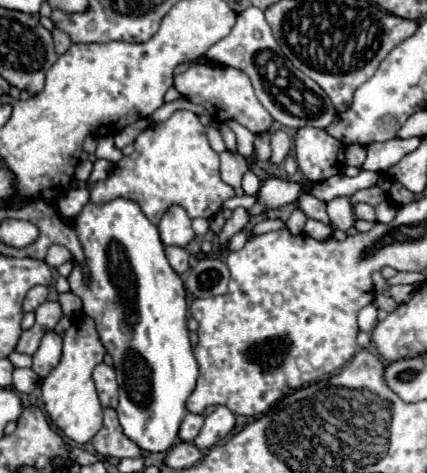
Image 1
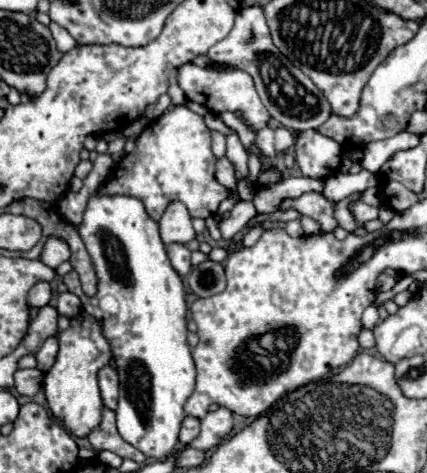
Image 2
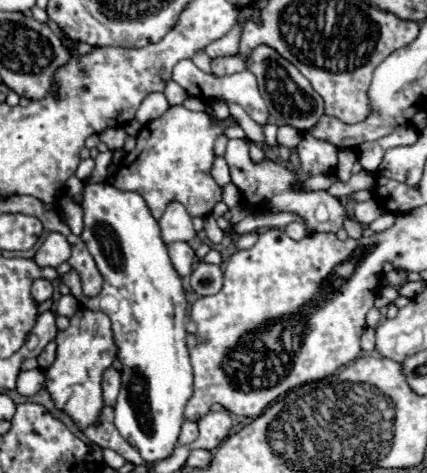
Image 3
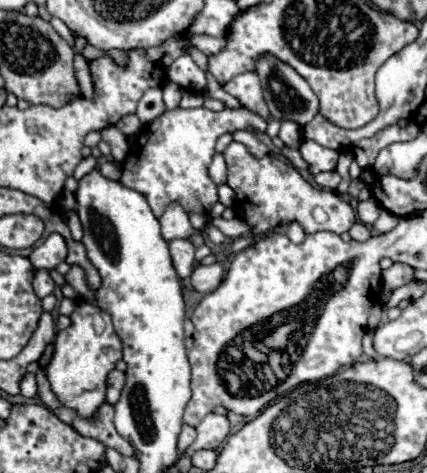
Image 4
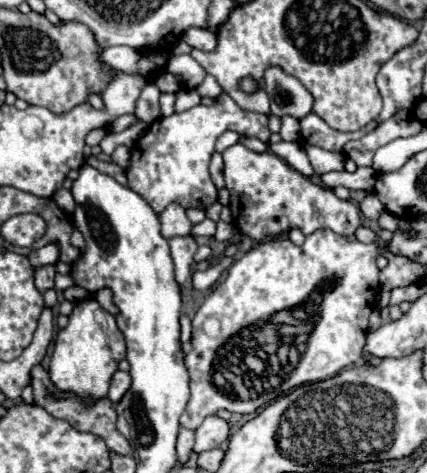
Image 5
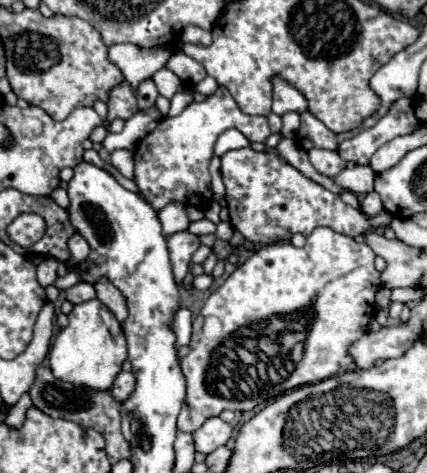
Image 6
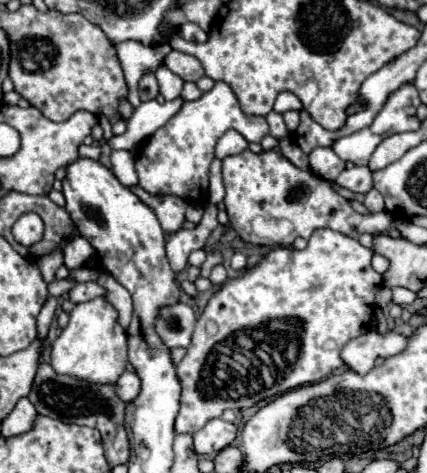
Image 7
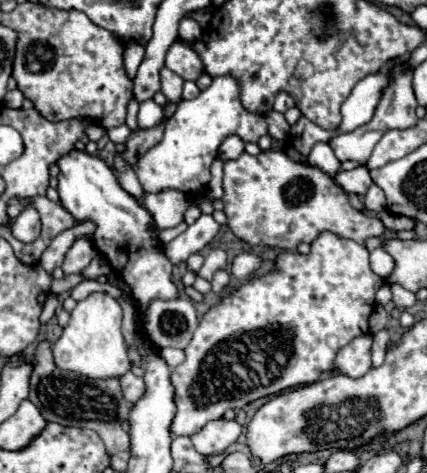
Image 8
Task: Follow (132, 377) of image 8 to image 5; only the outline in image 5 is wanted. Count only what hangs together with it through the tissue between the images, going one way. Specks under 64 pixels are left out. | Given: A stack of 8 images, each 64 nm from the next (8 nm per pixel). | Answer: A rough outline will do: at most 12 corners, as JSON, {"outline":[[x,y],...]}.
{"outline":[[116,370],[108,398],[116,404],[130,388],[130,374]]}

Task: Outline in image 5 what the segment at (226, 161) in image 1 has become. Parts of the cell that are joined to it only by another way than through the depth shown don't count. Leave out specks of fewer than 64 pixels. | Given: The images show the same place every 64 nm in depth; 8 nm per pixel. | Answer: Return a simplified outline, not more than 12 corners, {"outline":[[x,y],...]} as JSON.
{"outline":[[218,152],[212,156],[210,176],[224,188],[224,162]]}

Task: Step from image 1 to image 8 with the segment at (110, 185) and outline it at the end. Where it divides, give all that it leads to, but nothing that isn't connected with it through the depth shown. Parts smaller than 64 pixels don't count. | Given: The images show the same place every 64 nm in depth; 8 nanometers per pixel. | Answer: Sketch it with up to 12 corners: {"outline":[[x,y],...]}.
{"outline":[[232,76],[178,102],[136,162],[146,192],[200,198],[230,134],[258,142],[266,116],[242,108]]}

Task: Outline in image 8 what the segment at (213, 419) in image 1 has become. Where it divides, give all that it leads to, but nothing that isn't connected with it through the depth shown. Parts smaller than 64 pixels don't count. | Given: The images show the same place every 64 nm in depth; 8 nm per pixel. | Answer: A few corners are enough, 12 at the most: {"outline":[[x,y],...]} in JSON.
{"outline":[[208,422],[192,434],[202,456],[222,454],[242,432],[238,422]]}

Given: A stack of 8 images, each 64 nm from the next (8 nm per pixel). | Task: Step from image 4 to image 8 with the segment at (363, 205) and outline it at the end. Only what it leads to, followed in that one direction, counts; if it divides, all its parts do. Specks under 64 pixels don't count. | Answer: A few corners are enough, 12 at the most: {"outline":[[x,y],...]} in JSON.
{"outline":[[372,184],[364,196],[368,210],[386,210],[384,192]]}

